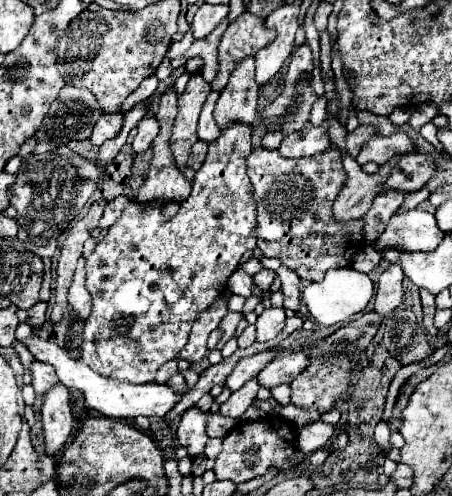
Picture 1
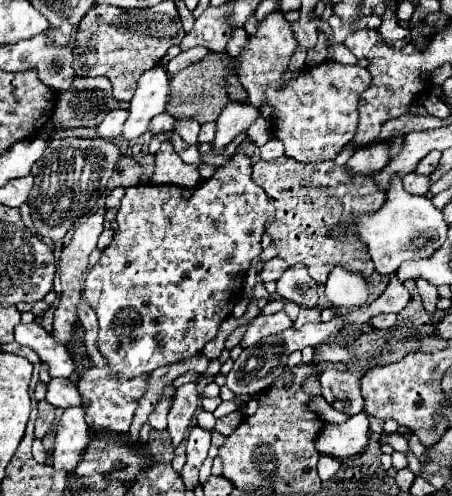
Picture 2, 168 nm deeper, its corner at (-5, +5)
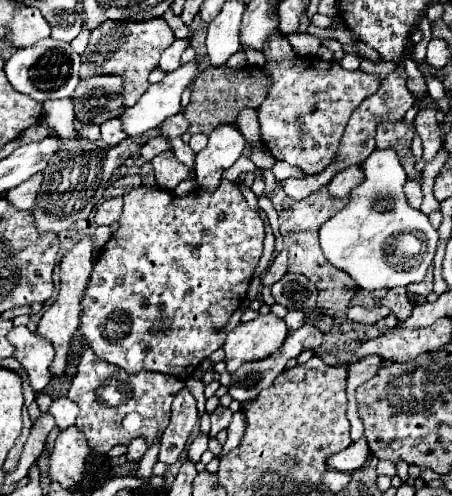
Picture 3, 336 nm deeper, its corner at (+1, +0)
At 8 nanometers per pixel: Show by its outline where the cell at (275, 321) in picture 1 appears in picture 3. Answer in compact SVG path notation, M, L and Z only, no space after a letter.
M272 312L266 316L260 314L252 322L240 322L236 330L228 332L222 346L226 352L226 370L232 374L242 362L270 356L276 348L280 348L286 334L288 328L284 320L274 316Z

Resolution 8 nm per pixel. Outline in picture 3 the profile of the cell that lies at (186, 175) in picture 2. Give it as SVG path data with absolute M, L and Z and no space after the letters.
M170 150L152 158L152 166L154 166L154 174L156 174L156 184L162 190L172 192L180 182L192 180L192 172L184 164L180 164Z

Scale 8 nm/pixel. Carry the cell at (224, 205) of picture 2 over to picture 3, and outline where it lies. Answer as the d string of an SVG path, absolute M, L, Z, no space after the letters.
M222 180L220 188L216 188L214 192L198 188L196 192L190 192L184 198L176 198L174 194L156 188L156 186L154 188L146 188L146 186L134 188L128 194L124 194L124 210L122 210L122 214L118 218L118 230L112 234L112 238L106 242L106 246L100 250L98 260L94 264L86 294L82 298L80 332L84 334L84 338L88 340L88 344L92 346L94 354L100 360L106 360L106 362L130 372L130 374L150 370L150 372L170 374L170 376L176 376L180 380L188 380L196 372L200 362L204 358L208 358L216 348L222 346L222 342L226 338L222 328L228 322L228 318L232 316L232 312L236 308L240 308L242 302L246 300L246 290L248 290L252 272L254 272L254 268L258 264L258 258L262 256L262 242L264 242L264 222L262 222L258 212L250 210L250 206L246 204L246 200L244 200L244 196L242 196L242 192L240 192L236 182Z

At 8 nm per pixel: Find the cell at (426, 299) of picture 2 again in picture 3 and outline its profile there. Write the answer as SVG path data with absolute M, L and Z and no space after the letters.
M432 268L426 272L426 278L422 282L408 286L408 294L414 298L420 298L420 300L424 300L430 292L432 292Z

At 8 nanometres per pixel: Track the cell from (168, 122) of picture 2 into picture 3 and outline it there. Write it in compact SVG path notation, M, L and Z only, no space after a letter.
M176 114L162 122L160 134L166 138L176 138L176 136L182 136L186 132L186 128L188 128L188 122L182 118L182 114Z

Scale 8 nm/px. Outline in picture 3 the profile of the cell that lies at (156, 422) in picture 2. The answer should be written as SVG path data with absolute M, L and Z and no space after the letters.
M138 436L136 440L132 440L132 442L130 442L126 456L128 456L128 460L130 460L130 462L138 462L138 460L144 456L144 452L146 452L146 450L148 450L148 440L146 440L144 436Z

